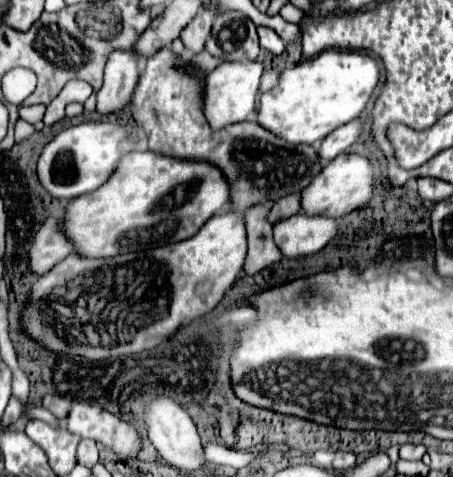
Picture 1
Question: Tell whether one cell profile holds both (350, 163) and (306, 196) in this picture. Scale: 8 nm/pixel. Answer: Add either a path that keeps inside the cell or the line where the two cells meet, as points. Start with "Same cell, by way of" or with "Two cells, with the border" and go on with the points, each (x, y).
Same cell, by way of (323, 191)

